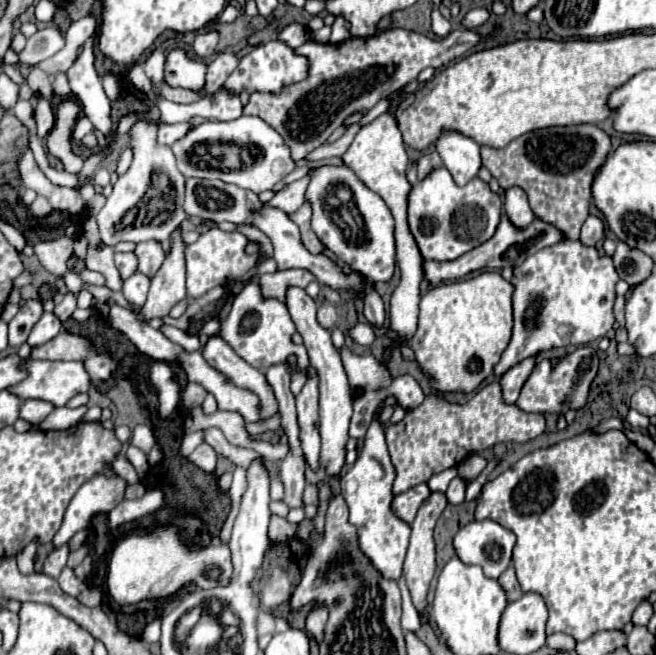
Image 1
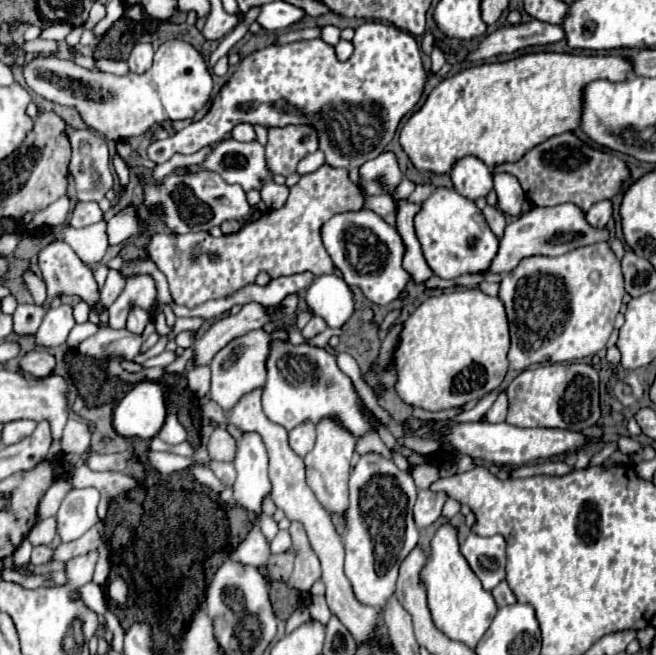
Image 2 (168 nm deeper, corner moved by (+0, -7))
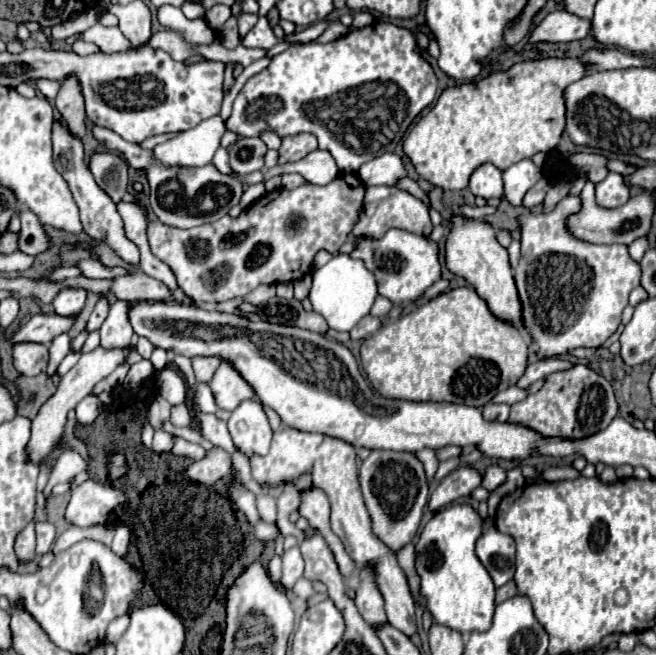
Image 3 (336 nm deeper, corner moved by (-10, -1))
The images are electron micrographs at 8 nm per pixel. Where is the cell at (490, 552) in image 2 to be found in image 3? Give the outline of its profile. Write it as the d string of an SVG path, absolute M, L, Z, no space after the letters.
M496 527L484 529L484 533L476 541L476 555L494 579L496 587L502 587L514 577L516 541L508 533L498 531Z

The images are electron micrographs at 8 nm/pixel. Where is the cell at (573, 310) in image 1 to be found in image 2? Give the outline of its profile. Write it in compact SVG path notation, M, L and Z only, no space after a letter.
M608 243L574 249L560 257L546 257L546 255L524 257L514 271L504 275L498 293L500 301L506 307L510 323L510 337L512 337L508 353L510 367L522 371L538 363L548 363L548 361L566 363L596 355L600 349L606 347L606 341L614 329L614 319L622 307L622 295L624 295L624 277L620 261L616 259Z

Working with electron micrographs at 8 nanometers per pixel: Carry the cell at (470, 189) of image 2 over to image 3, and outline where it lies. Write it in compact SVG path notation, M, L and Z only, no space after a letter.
M492 163L480 165L472 175L470 175L470 185L468 189L476 197L492 199L492 197L502 197L502 173L498 167Z

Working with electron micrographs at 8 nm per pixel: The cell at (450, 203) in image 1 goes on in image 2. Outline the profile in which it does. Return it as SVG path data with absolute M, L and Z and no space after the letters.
M438 187L422 205L414 219L416 235L422 245L422 253L434 271L442 279L456 279L462 275L486 275L492 259L498 253L498 239L490 231L482 211L474 201L462 197L454 189Z

